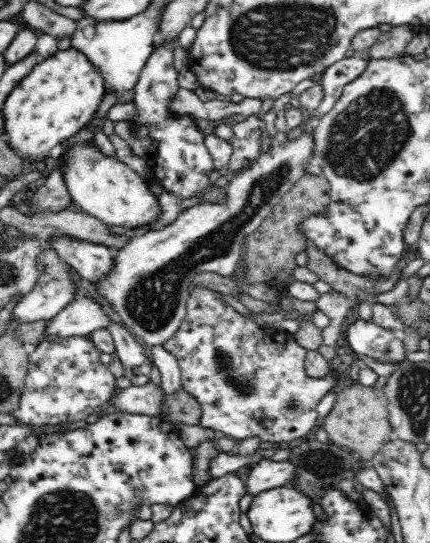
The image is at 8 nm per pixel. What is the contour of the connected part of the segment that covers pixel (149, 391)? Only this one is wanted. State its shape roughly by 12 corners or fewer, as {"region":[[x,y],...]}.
{"region":[[151,382],[115,392],[115,413],[159,415],[161,396]]}

